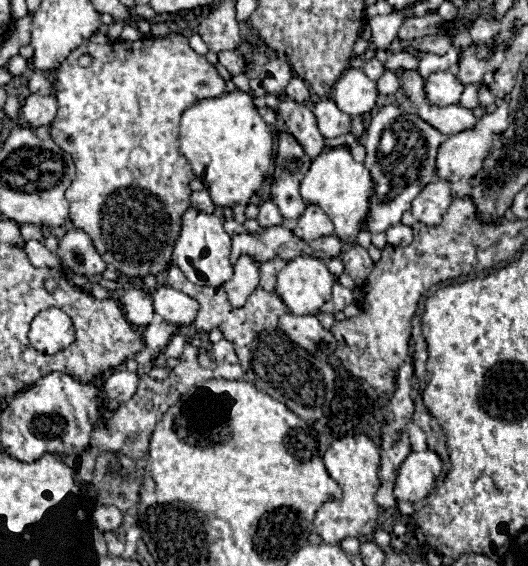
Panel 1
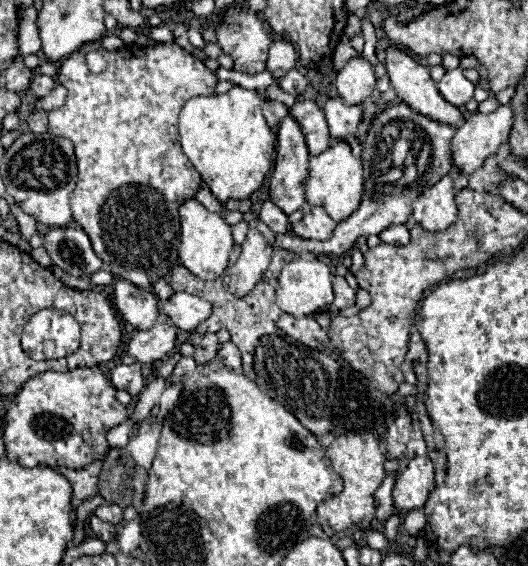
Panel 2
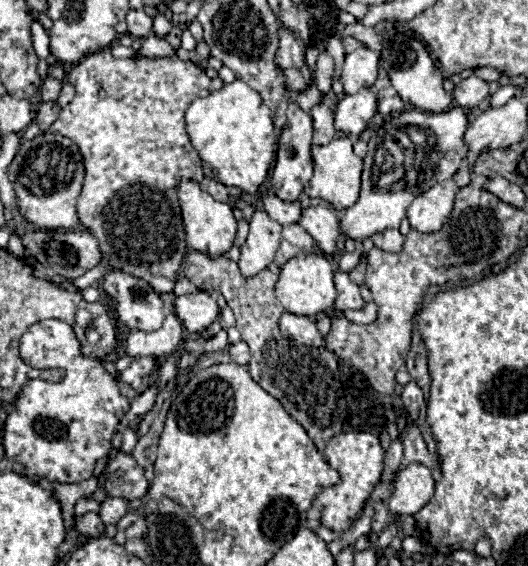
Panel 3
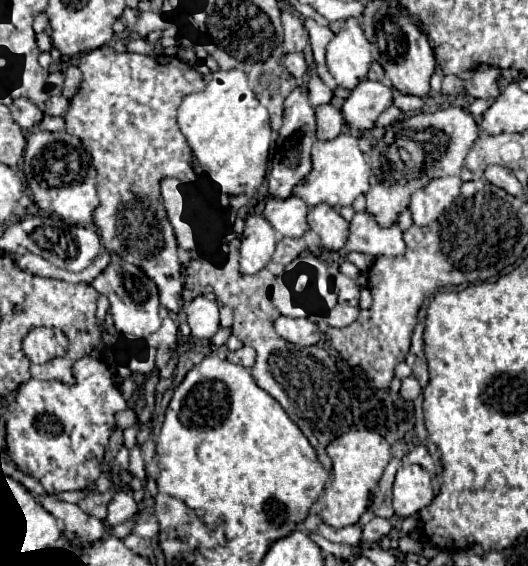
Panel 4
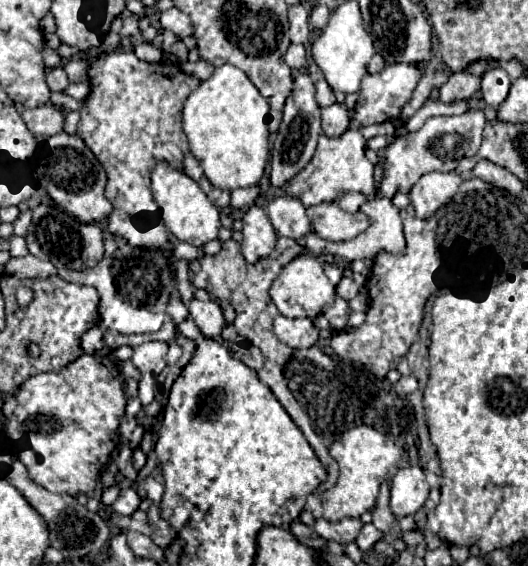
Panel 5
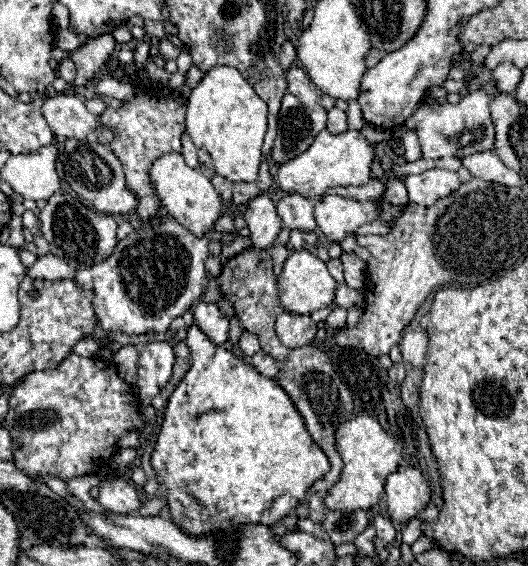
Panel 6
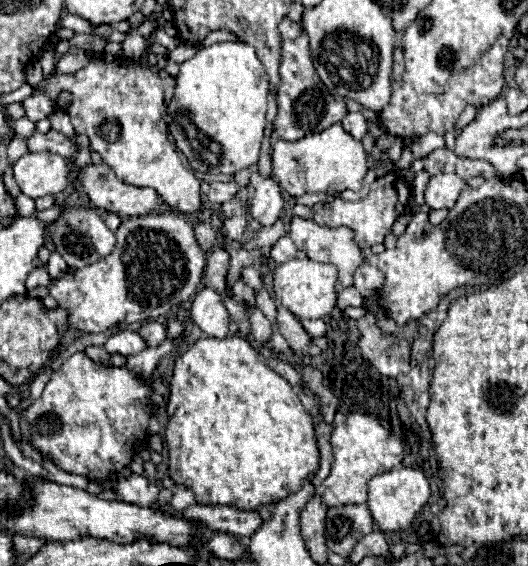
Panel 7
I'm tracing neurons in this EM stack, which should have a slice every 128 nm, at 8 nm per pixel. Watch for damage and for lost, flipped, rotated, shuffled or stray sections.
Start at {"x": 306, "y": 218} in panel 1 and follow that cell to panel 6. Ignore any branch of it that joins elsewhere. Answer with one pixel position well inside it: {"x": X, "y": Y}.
{"x": 336, "y": 217}

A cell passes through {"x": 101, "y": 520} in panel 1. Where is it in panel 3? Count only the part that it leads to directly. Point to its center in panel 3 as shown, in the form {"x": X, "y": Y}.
{"x": 114, "y": 510}

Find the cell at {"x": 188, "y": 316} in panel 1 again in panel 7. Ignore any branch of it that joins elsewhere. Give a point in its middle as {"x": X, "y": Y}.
{"x": 208, "y": 313}

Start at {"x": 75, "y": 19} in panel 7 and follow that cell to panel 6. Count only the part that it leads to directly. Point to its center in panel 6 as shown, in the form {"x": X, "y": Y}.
{"x": 60, "y": 18}

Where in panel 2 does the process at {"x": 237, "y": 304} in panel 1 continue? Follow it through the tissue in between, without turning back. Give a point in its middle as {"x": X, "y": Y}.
{"x": 257, "y": 250}

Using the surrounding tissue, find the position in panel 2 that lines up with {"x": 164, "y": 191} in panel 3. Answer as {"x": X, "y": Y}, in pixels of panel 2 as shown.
{"x": 160, "y": 197}

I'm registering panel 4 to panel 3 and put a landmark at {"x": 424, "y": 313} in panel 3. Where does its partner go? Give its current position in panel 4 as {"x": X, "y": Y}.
{"x": 424, "y": 311}

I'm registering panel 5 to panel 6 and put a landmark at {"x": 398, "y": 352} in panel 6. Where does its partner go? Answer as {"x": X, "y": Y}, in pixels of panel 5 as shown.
{"x": 404, "y": 359}

